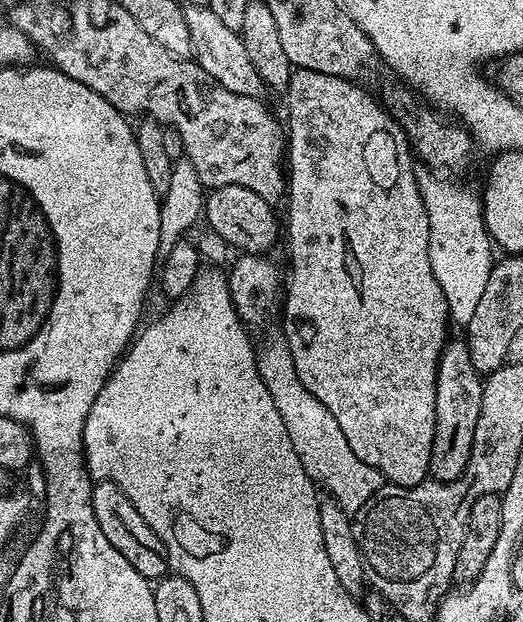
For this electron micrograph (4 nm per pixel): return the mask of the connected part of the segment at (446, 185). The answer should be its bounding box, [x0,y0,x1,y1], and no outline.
[418,174,496,322]

